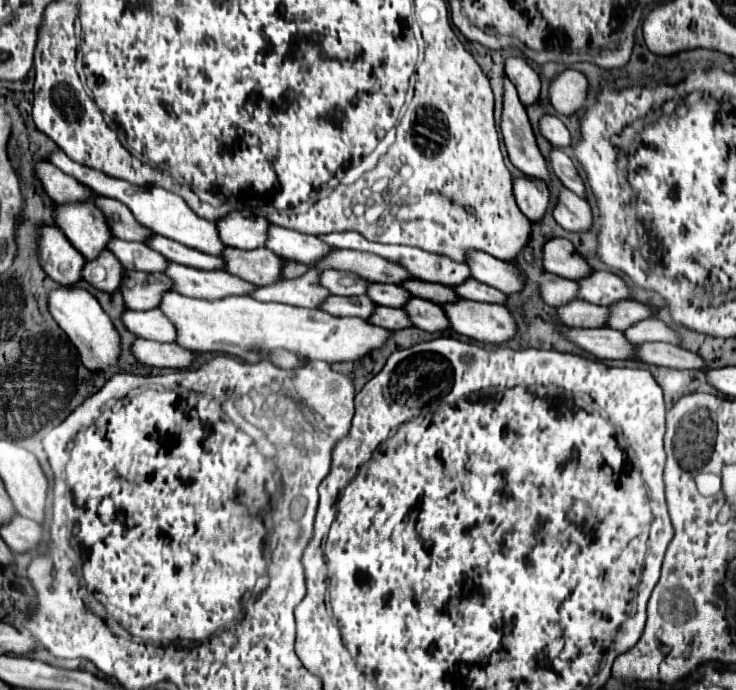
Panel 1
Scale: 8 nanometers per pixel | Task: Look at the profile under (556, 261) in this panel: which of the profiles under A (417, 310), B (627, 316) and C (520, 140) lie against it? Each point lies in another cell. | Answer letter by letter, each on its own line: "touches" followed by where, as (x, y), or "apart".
A: apart
B: apart
C: apart

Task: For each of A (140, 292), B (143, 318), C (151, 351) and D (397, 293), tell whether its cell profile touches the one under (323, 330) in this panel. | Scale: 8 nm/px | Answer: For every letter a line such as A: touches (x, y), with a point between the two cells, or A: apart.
A: touches (162, 297)
B: touches (170, 321)
C: touches (186, 348)
D: apart

